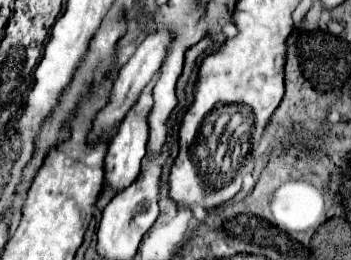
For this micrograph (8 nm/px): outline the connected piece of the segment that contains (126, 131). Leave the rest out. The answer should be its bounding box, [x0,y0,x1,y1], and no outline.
[104,111,148,193]

